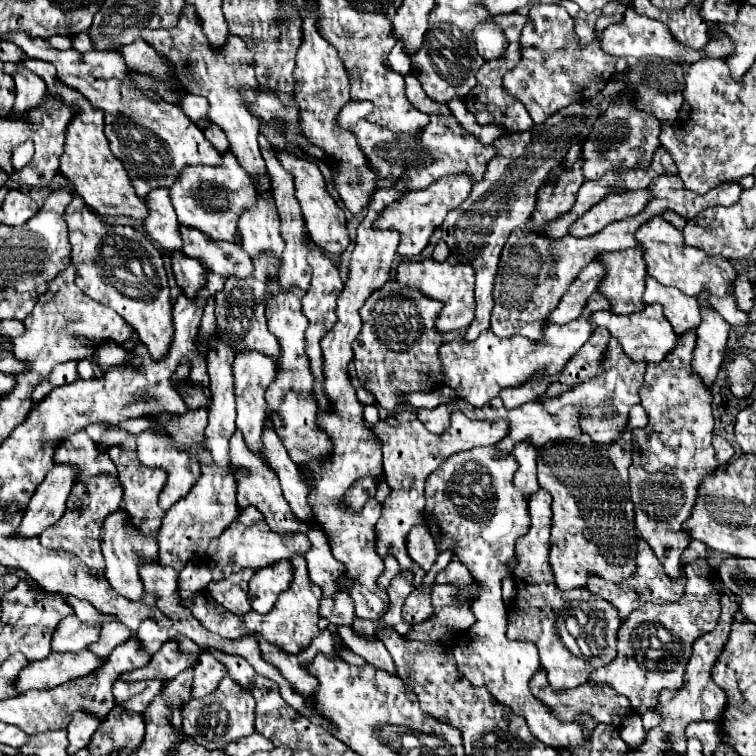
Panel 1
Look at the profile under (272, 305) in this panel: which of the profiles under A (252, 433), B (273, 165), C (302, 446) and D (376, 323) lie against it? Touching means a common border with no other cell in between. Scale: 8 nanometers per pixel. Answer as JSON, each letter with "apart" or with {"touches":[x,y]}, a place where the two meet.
{"A":{"touches":[266,391]},"B":{"touches":[292,286]},"C":{"touches":[283,401]},"D":"apart"}

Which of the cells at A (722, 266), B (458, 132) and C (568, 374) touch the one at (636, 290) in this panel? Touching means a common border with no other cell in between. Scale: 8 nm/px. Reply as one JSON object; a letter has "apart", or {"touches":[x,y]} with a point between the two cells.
{"A":{"touches":[643,260]},"B":"apart","C":"apart"}

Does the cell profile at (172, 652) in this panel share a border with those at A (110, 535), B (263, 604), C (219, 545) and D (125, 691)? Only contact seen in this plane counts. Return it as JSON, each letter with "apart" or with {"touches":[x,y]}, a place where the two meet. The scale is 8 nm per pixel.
{"A":"apart","B":"apart","C":"apart","D":{"touches":[140,680]}}

